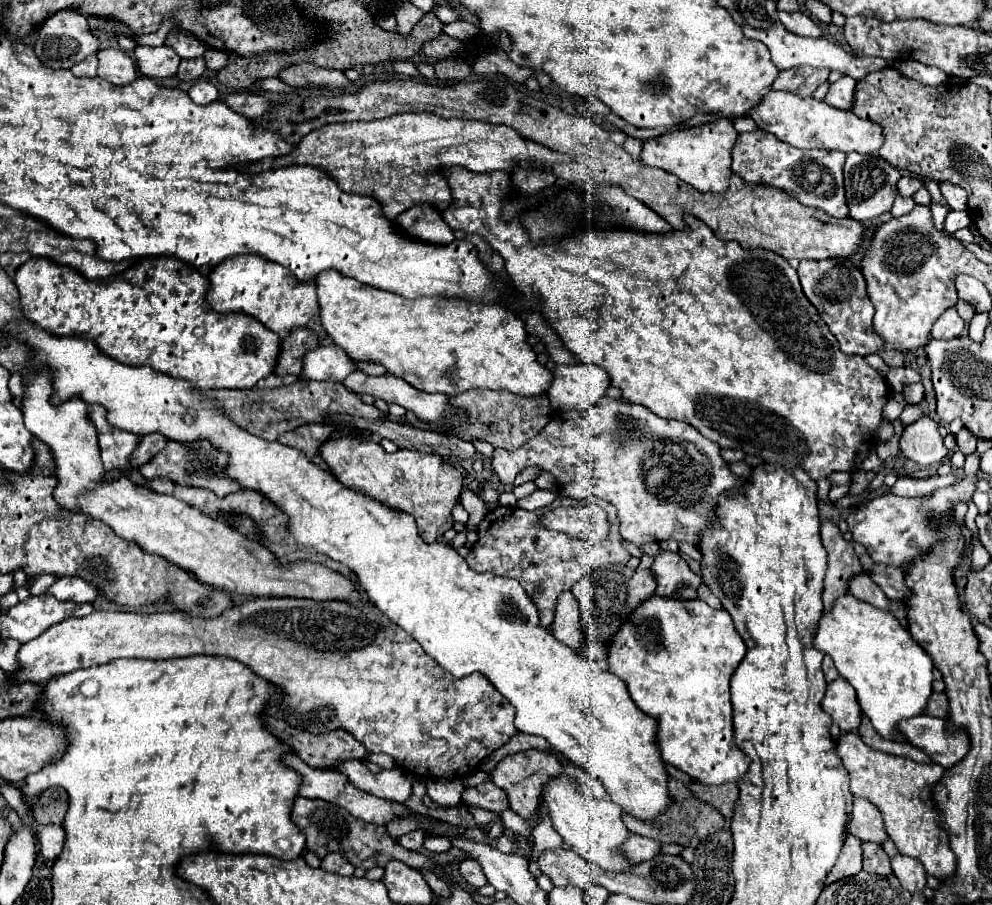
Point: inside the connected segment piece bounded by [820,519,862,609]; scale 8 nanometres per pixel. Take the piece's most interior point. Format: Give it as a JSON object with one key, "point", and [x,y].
{"point":[842,561]}

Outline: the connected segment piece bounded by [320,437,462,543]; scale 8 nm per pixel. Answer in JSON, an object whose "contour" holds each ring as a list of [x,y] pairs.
{"contour":[[[342,437],[322,443],[320,457],[342,483],[352,485],[354,489],[360,489],[394,509],[414,515],[424,541],[432,543],[440,539],[444,531],[452,529],[452,507],[458,503],[462,491],[462,473],[438,455],[410,449],[386,453],[380,443]]]}

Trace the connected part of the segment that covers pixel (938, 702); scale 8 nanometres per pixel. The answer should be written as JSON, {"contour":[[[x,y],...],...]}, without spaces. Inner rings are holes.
{"contour":[[[932,693],[930,699],[928,699],[928,707],[924,709],[926,715],[934,715],[934,717],[942,717],[946,715],[946,707],[948,707],[948,701],[946,701],[946,695],[944,693]]]}

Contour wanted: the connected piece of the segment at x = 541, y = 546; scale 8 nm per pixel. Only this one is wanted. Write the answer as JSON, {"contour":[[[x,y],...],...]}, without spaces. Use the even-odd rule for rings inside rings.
{"contour":[[[498,505],[494,511],[488,511],[488,515],[478,525],[478,541],[466,557],[466,563],[474,571],[490,571],[494,575],[516,579],[534,601],[542,627],[552,623],[558,595],[566,589],[572,589],[572,585],[580,581],[584,573],[602,565],[626,565],[630,559],[630,553],[620,543],[622,537],[618,533],[614,509],[610,513],[608,539],[600,543],[588,543],[566,533],[540,529],[540,525],[536,525],[536,517],[550,509],[549,506],[538,511],[526,511],[520,507]]]}

